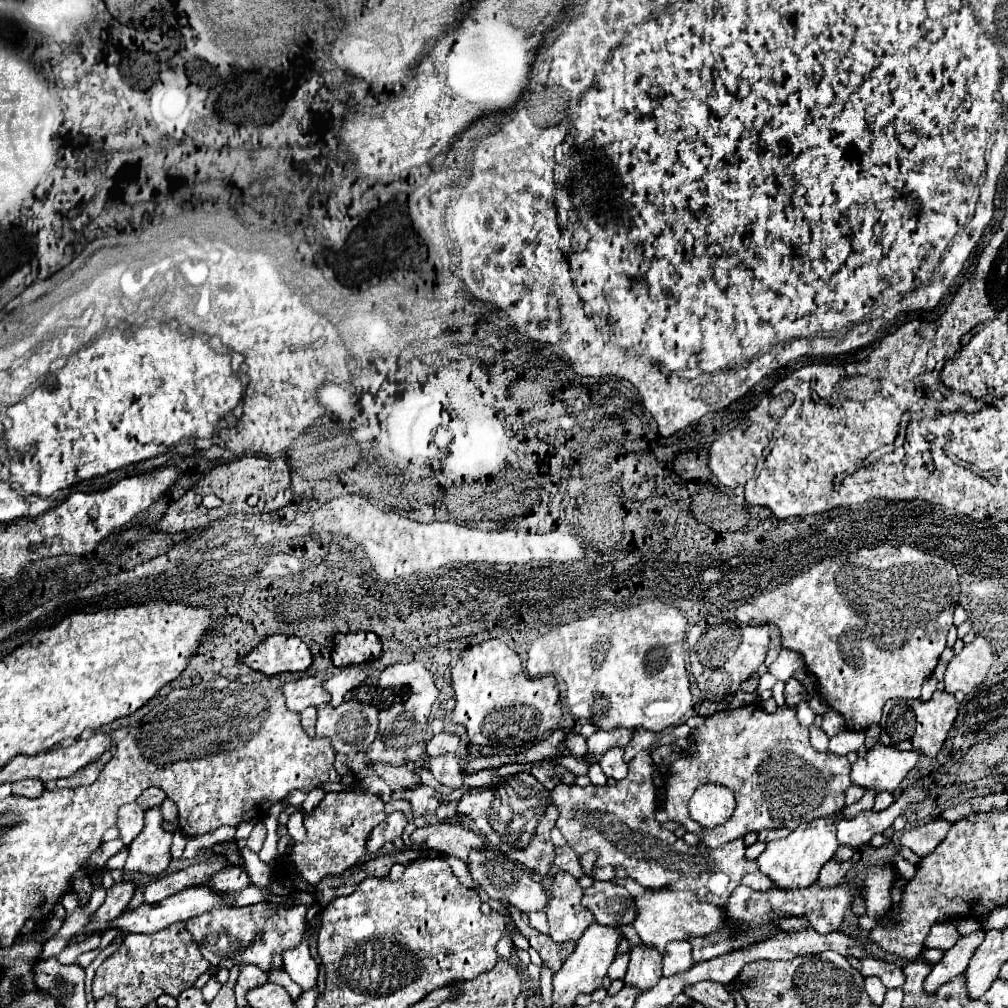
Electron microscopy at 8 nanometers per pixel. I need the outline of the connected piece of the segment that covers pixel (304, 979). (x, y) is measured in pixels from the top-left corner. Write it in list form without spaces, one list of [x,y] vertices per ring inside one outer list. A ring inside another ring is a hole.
[[[321,914],[311,920],[311,928],[305,932],[301,944],[293,950],[283,952],[283,966],[285,972],[291,976],[293,982],[297,982],[303,990],[315,988],[317,976],[319,976],[319,962],[311,956],[311,934],[317,932],[321,926]]]

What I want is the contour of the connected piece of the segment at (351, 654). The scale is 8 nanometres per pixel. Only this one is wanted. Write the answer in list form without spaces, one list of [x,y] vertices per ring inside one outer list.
[[[355,632],[355,634],[337,634],[335,652],[331,660],[335,666],[361,666],[373,660],[379,660],[383,654],[381,638],[373,632]]]

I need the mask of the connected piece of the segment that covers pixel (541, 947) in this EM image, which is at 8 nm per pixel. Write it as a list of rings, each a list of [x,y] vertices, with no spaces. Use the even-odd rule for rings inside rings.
[[[509,906],[511,910],[511,918],[515,920],[519,932],[529,940],[531,948],[535,948],[543,960],[543,966],[547,966],[551,972],[557,972],[561,968],[561,964],[565,962],[565,958],[569,954],[573,954],[573,948],[575,948],[575,942],[553,942],[549,936],[533,930],[529,924],[527,924],[527,914],[519,912],[517,908]]]

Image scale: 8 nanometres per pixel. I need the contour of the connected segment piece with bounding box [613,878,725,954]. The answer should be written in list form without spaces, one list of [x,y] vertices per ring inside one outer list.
[[[615,878],[615,884],[621,884],[629,890],[637,904],[637,920],[633,922],[637,934],[641,936],[643,944],[657,952],[665,952],[665,946],[673,940],[687,940],[689,936],[709,936],[709,932],[715,932],[725,924],[725,912],[721,912],[721,906],[713,906],[707,902],[701,902],[693,892],[675,892],[675,890],[651,890],[639,886],[635,880],[627,878]]]

